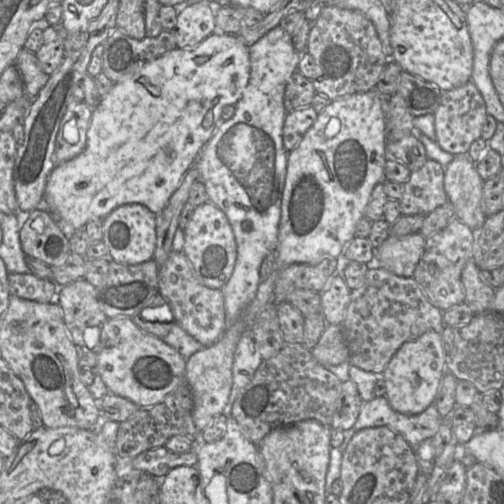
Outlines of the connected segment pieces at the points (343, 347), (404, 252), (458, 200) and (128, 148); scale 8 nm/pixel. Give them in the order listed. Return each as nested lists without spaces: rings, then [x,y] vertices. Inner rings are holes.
[[[327,324],[311,353],[324,367],[349,361],[349,351],[341,325]]]
[[[419,232],[402,237],[389,235],[375,248],[374,263],[398,276],[412,277],[424,251],[425,237]]]
[[[467,154],[456,155],[445,167],[444,189],[449,202],[453,205],[454,215],[475,232],[482,227],[487,218],[482,209],[483,183],[477,172],[476,163]]]
[[[214,32],[193,48],[178,48],[147,62],[133,74],[127,74],[119,82],[114,83],[107,95],[101,98],[99,105],[92,110],[92,119],[87,131],[87,143],[85,149],[75,158],[54,167],[50,173],[44,193],[44,203],[47,209],[65,227],[79,229],[84,228],[85,224],[92,218],[104,219],[115,208],[128,204],[139,203],[146,206],[154,214],[161,212],[167,205],[169,198],[178,187],[183,175],[188,168],[193,165],[208,140],[213,136],[218,127],[223,123],[221,118],[224,106],[233,105],[241,98],[245,87],[249,82],[250,60],[248,46],[237,36],[221,32]],[[198,56],[207,57],[207,61],[201,65],[196,64],[195,58]],[[140,77],[148,79],[149,83],[160,89],[160,95],[153,95],[144,85],[139,82]],[[207,112],[213,116],[213,124],[209,128],[202,126],[202,120]]]

